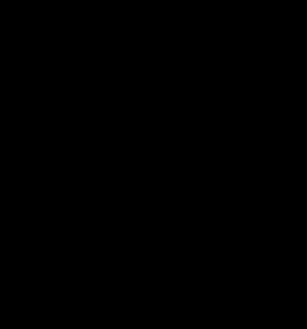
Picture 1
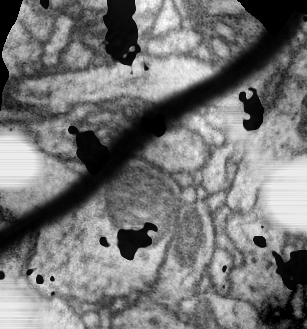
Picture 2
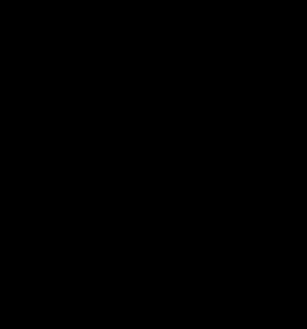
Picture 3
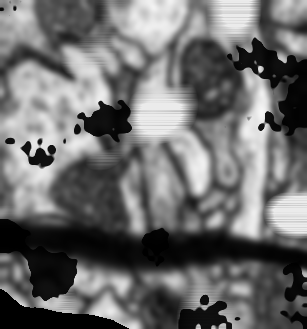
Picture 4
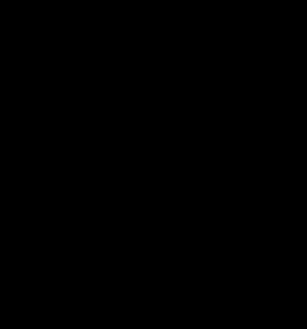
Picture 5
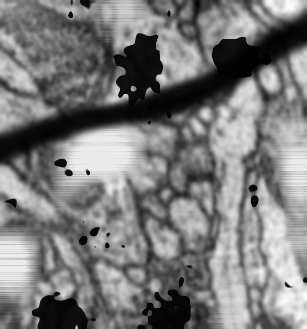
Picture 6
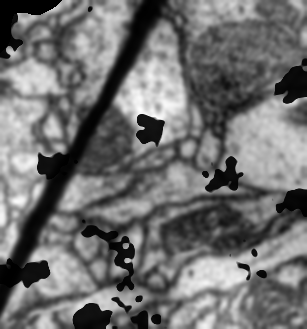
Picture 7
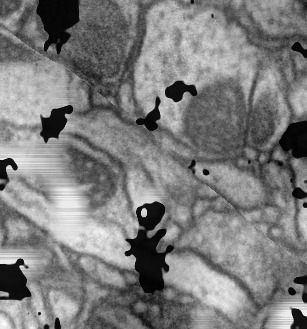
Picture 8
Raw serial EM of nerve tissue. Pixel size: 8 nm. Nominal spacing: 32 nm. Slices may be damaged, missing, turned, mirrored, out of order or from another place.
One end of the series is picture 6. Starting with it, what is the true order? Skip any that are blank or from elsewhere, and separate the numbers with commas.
6, 7, 2, 8, 4

